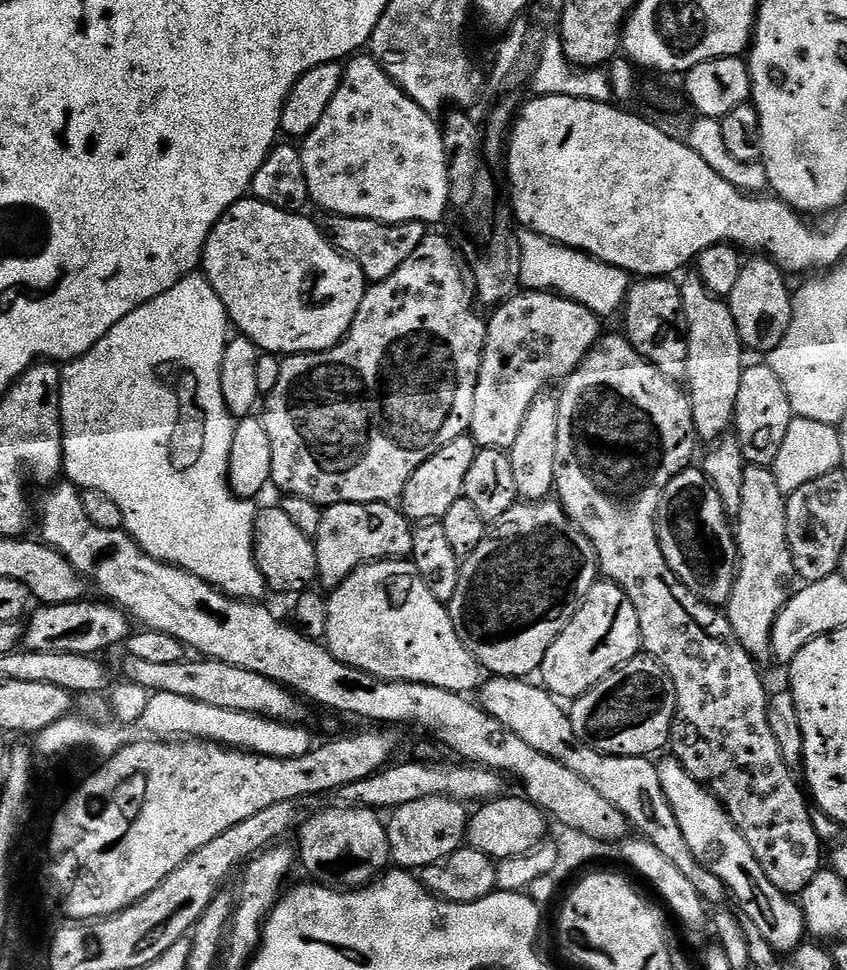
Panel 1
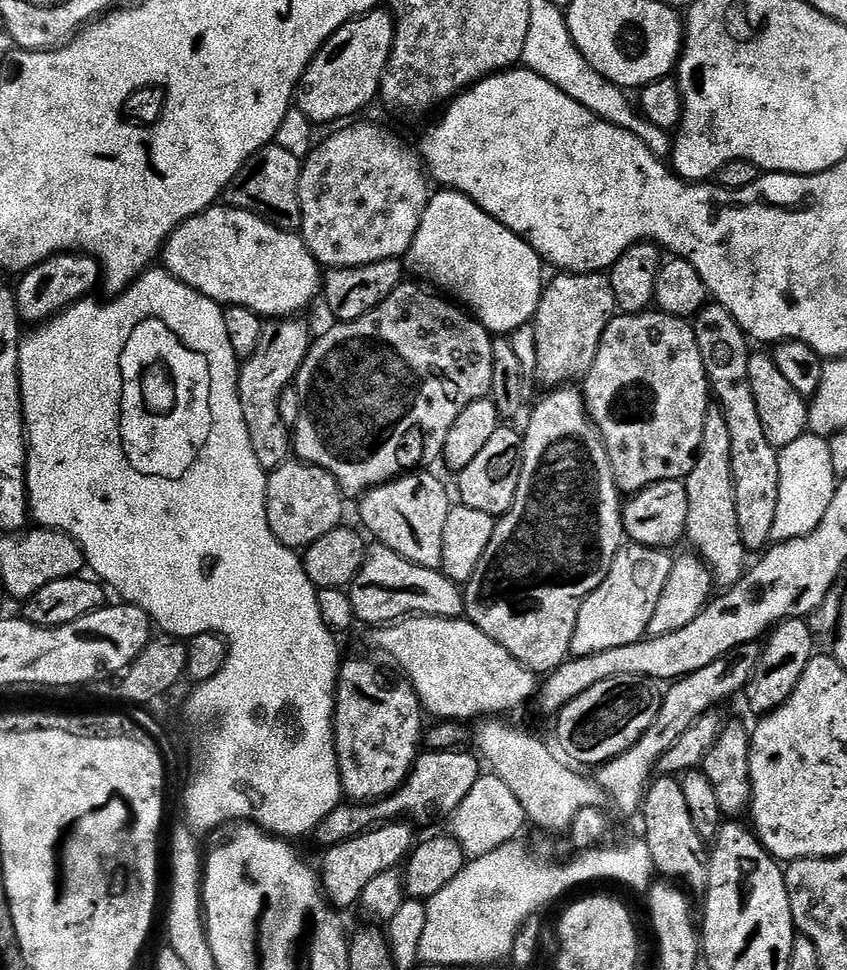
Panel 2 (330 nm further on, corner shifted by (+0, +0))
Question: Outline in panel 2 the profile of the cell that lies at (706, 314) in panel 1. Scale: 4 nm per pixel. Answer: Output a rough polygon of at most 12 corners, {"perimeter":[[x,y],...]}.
{"perimeter":[[709,407],[687,543],[721,589],[744,577],[730,429]]}

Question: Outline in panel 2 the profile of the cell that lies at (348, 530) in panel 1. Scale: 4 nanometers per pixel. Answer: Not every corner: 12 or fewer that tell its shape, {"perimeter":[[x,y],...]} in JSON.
{"perimeter":[[382,543],[347,589],[361,625],[464,616],[461,585]]}

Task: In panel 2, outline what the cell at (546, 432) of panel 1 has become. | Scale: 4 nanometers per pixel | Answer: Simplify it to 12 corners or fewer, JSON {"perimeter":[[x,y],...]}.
{"perimeter":[[556,274],[534,317],[551,390],[587,376],[617,315],[612,281]]}

